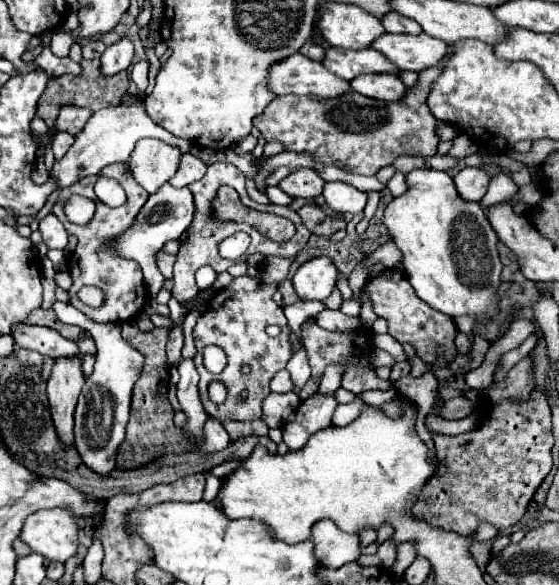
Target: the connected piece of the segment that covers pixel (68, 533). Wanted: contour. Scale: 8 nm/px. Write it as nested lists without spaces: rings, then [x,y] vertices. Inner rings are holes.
[[[39,510],[25,520],[21,538],[47,560],[65,562],[77,554],[79,526],[67,510]]]

